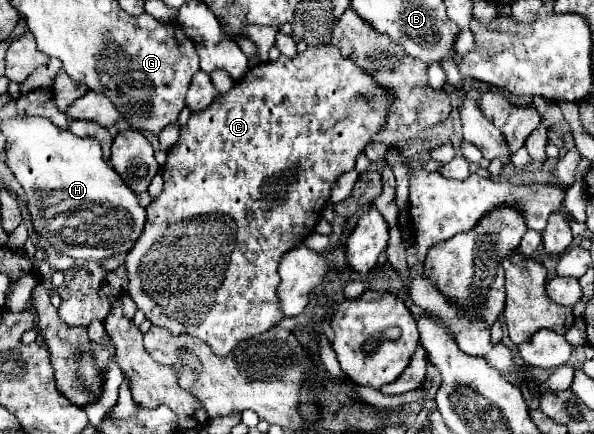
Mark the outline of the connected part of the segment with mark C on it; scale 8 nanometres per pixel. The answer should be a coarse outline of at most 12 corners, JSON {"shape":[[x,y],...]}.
{"shape":[[338,48],[192,112],[126,254],[226,356],[392,96]]}

